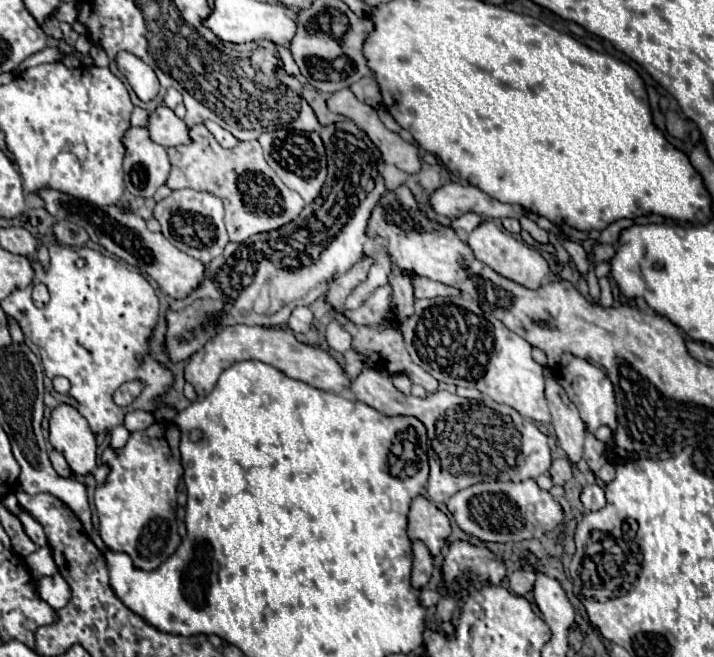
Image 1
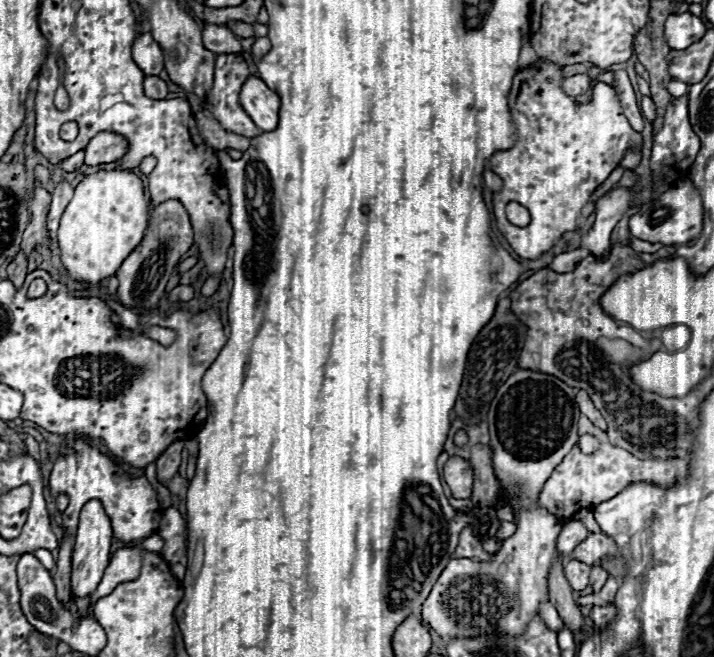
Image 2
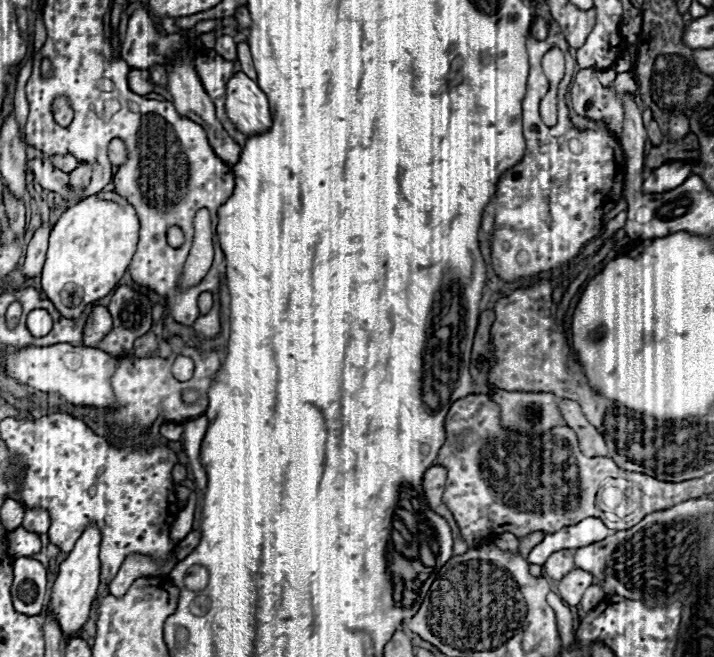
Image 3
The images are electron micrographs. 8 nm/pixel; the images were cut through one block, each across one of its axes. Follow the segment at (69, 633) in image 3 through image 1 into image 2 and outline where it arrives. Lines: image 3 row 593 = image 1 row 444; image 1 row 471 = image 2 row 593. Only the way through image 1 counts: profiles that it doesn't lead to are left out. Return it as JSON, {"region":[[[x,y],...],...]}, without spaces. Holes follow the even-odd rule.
{"region":[[[90,500],[84,504],[80,512],[80,526],[76,532],[76,542],[72,550],[72,576],[70,576],[70,588],[74,598],[86,598],[92,596],[94,590],[98,588],[102,574],[108,566],[108,556],[110,556],[110,544],[112,544],[112,526],[110,518],[106,516],[102,504],[98,500]]]}

